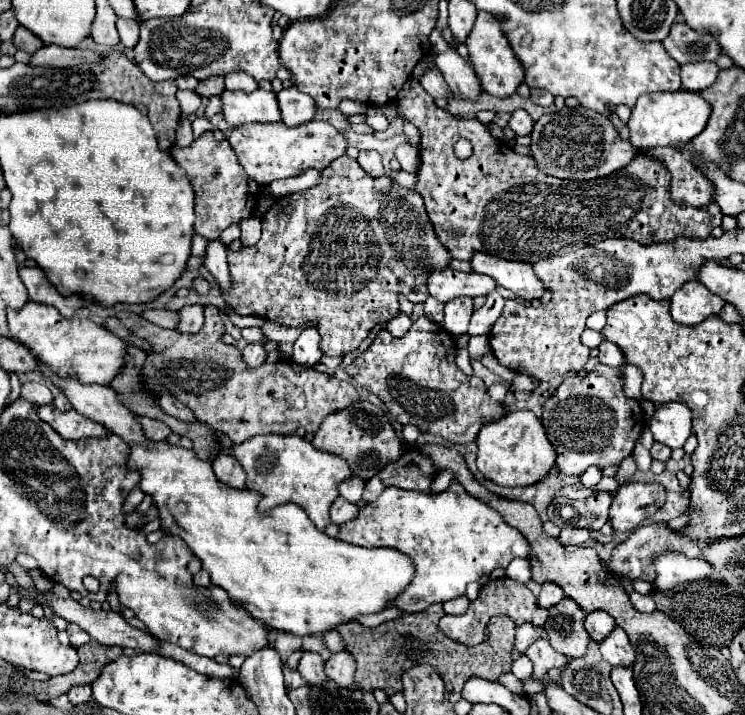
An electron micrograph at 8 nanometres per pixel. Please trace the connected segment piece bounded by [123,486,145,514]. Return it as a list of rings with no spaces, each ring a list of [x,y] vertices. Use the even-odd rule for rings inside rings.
[[[138,486],[134,488],[131,491],[131,493],[128,495],[123,505],[123,510],[125,511],[125,513],[129,514],[135,511],[136,507],[141,503],[144,497],[145,497],[145,494],[142,492],[142,490]]]

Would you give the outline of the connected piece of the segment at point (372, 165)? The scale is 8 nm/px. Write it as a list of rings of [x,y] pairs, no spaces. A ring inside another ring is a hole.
[[[359,151],[357,163],[363,167],[363,171],[371,177],[381,177],[383,171],[383,163],[381,163],[381,155],[377,151]]]

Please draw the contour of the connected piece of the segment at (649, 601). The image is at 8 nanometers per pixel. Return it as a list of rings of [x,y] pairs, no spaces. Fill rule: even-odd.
[[[631,591],[631,593],[629,593],[629,599],[631,599],[633,607],[639,609],[641,613],[651,613],[651,611],[655,611],[655,601],[653,601],[653,595],[651,595],[651,593],[641,595],[641,593],[637,593],[637,591]]]

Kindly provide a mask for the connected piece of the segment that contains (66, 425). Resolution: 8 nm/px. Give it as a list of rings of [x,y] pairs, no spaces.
[[[41,405],[39,417],[49,423],[63,439],[83,439],[83,437],[107,437],[109,431],[105,431],[101,425],[97,425],[91,419],[85,419],[83,415],[71,411],[59,411],[55,405]]]

